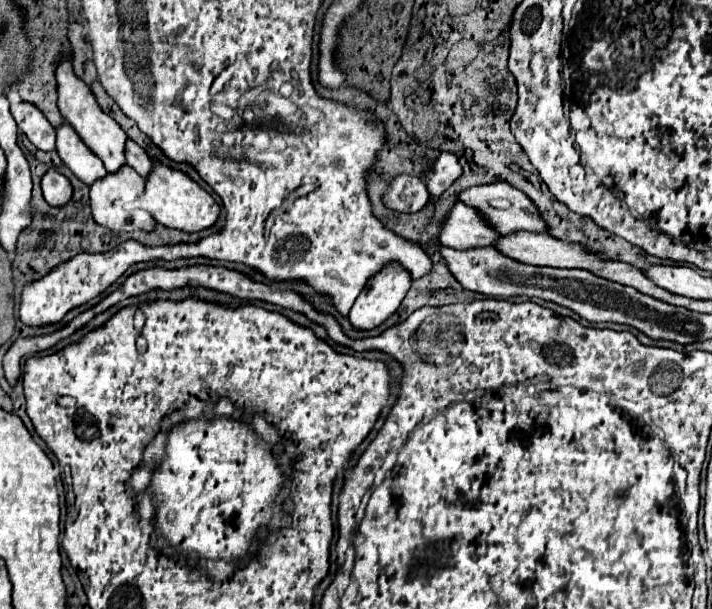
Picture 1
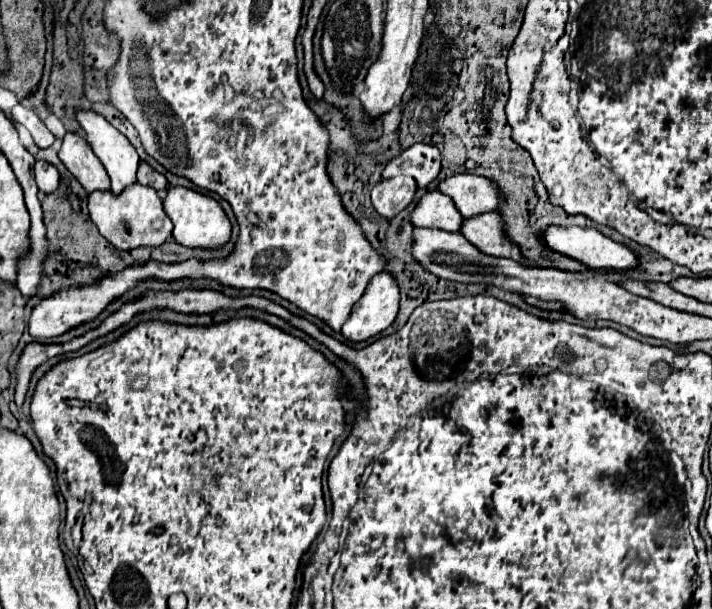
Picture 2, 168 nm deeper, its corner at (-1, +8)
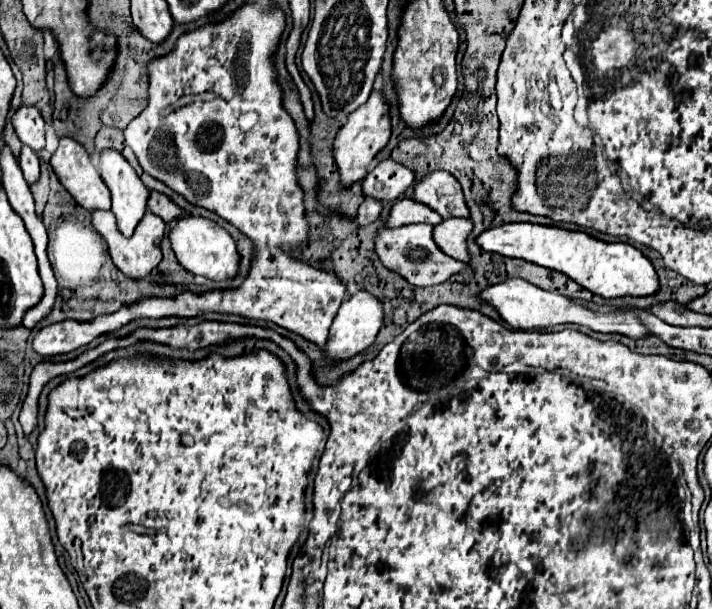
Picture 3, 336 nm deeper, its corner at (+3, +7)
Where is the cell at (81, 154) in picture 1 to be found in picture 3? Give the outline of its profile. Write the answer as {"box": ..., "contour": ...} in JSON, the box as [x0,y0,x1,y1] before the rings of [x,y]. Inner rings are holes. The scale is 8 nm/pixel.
{"box":[50,137,110,211],"contour":[[[62,137],[58,151],[50,159],[50,165],[64,189],[80,207],[88,211],[110,209],[108,187],[96,171],[90,155],[78,141]]]}

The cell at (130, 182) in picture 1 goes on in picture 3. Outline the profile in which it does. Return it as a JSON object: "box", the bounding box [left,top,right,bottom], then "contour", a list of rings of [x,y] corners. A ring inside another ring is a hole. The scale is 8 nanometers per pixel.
{"box":[92,210,166,281],"contour":[[[111,210],[92,211],[92,223],[94,223],[96,231],[106,239],[108,251],[110,251],[110,257],[112,257],[114,265],[116,265],[126,277],[130,277],[130,279],[134,279],[134,281],[146,279],[146,277],[152,273],[152,269],[156,269],[158,263],[162,261],[160,239],[162,239],[162,235],[164,235],[166,223],[164,223],[160,217],[152,215],[150,211],[144,215],[144,219],[140,221],[140,225],[136,227],[136,233],[134,233],[130,239],[118,235],[115,216],[112,214]]]}

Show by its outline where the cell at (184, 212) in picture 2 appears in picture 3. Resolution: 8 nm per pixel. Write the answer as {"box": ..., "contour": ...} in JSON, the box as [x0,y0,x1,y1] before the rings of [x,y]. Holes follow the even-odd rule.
{"box":[170,217,240,281],"contour":[[[182,217],[180,221],[174,223],[174,229],[170,233],[172,249],[176,253],[178,263],[192,275],[202,275],[212,281],[224,281],[224,279],[234,279],[238,275],[238,263],[240,255],[236,251],[234,239],[228,235],[226,229],[216,225],[210,219],[204,217]]]}

